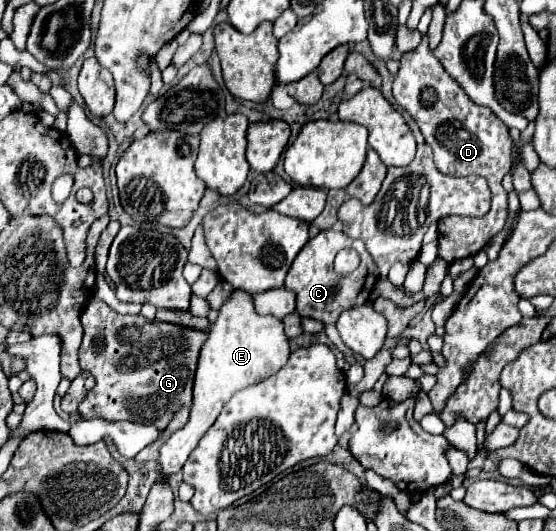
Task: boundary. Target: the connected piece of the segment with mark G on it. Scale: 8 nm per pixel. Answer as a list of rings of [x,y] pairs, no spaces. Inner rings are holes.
[[[91,301],[81,315],[81,323],[85,335],[79,347],[79,363],[95,377],[95,387],[79,403],[83,419],[131,419],[153,423],[159,431],[165,431],[181,407],[191,407],[199,349],[207,331],[149,321],[143,315],[121,315],[101,301]]]

